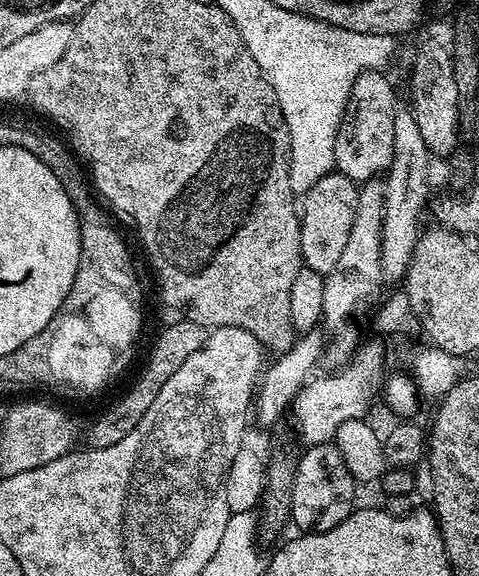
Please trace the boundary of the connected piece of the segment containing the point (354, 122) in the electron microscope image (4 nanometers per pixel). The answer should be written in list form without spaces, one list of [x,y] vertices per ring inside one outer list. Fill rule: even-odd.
[[[365,71],[354,82],[345,115],[339,124],[334,146],[336,173],[358,184],[381,178],[388,171],[395,152],[395,116],[399,109],[397,94],[389,83],[388,73]]]

